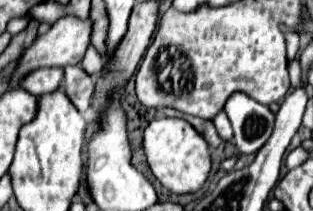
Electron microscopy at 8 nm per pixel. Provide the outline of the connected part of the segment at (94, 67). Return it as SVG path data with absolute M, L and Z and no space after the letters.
M88 47L84 53L84 59L82 59L82 67L86 69L86 73L90 73L90 75L100 73L100 63L102 63L102 57L96 53L94 47Z

